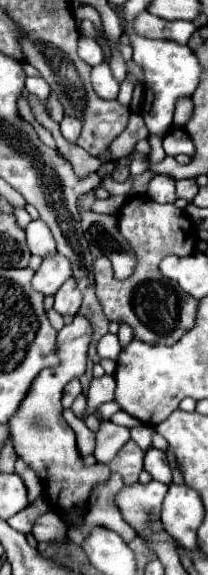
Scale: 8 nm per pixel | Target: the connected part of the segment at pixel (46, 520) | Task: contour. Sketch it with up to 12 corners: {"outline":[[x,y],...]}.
{"outline":[[53,511],[33,525],[37,541],[67,537],[67,527]]}

